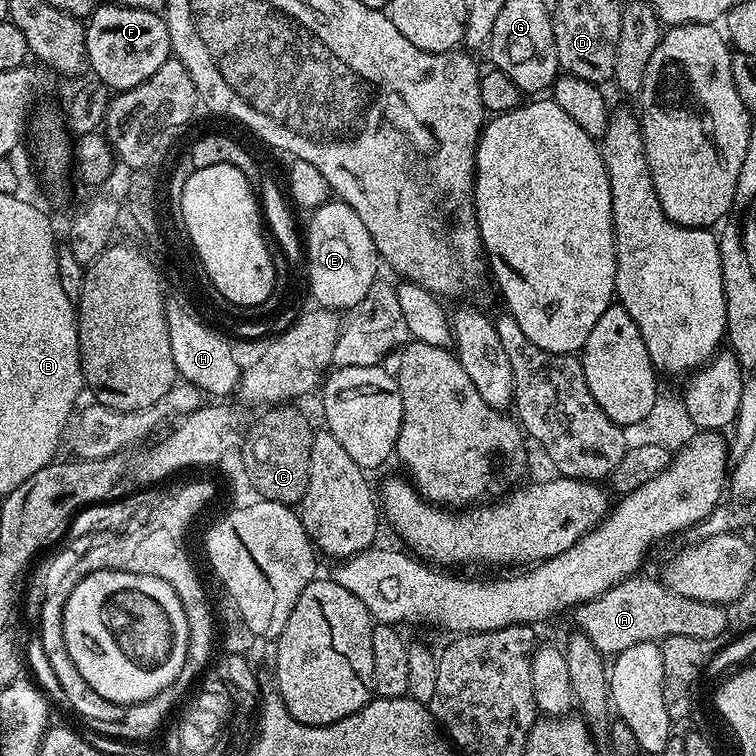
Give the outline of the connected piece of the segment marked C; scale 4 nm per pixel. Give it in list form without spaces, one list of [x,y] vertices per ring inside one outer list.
[[[279,404],[269,407],[251,427],[247,427],[243,435],[240,449],[246,456],[246,464],[252,472],[254,482],[258,488],[270,496],[270,501],[289,506],[299,505],[301,498],[308,492],[310,476],[310,448],[315,436],[314,428],[311,428],[309,420],[292,404]]]

